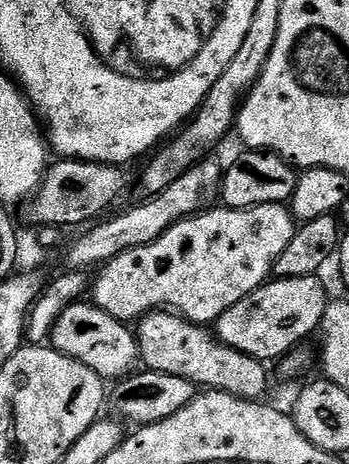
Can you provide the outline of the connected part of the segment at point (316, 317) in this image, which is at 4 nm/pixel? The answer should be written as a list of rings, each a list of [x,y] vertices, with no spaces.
[[[318,276],[268,280],[266,285],[225,311],[214,322],[214,332],[226,345],[253,359],[264,363],[278,362],[292,349],[302,346],[306,342],[303,340],[314,329],[316,332],[322,326],[329,296],[327,297],[327,289],[319,280]]]

